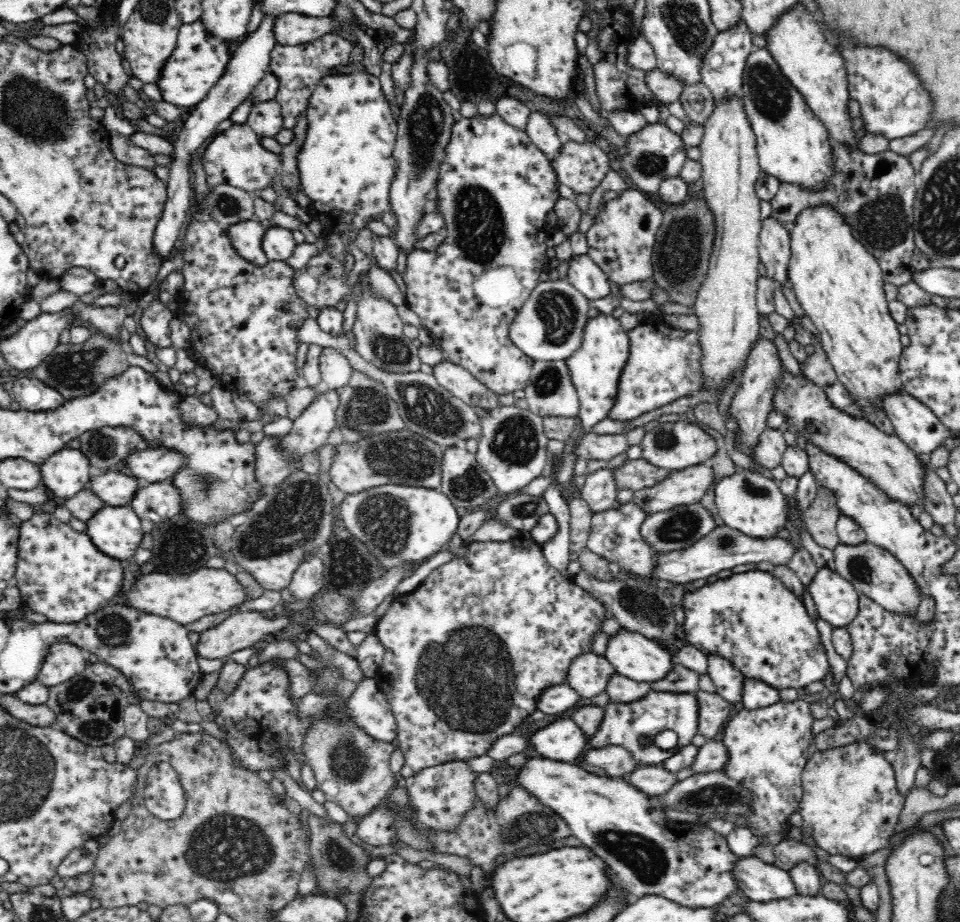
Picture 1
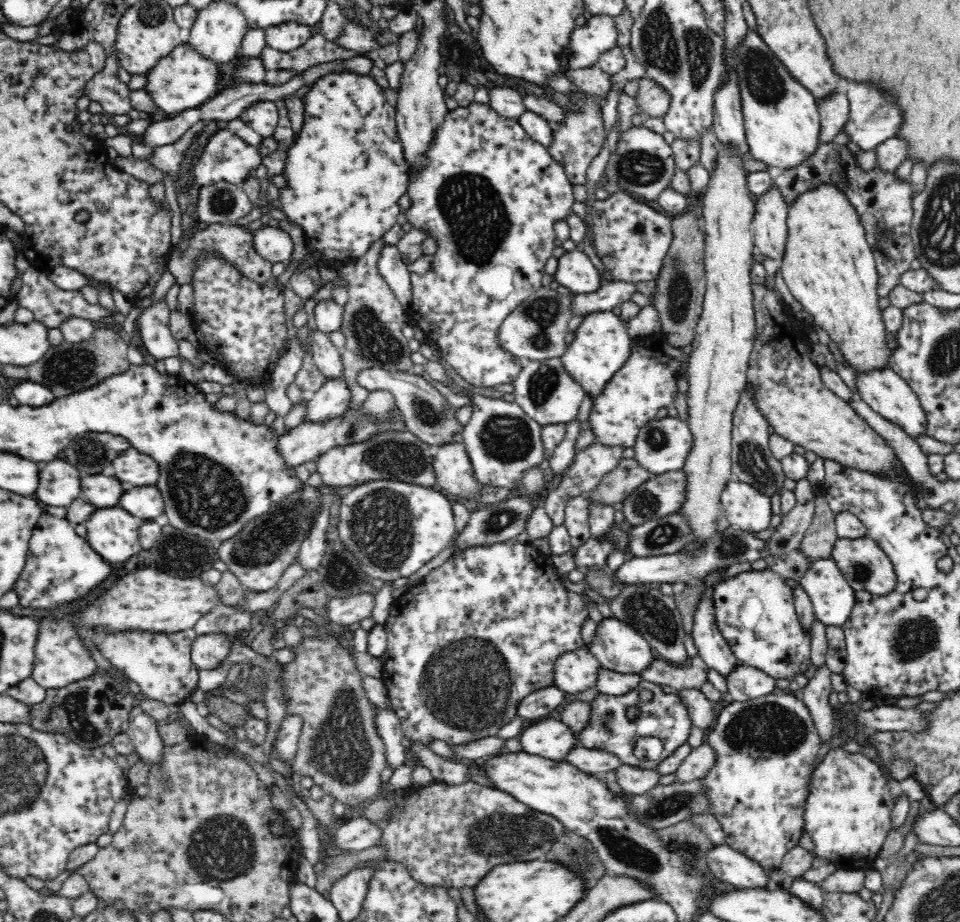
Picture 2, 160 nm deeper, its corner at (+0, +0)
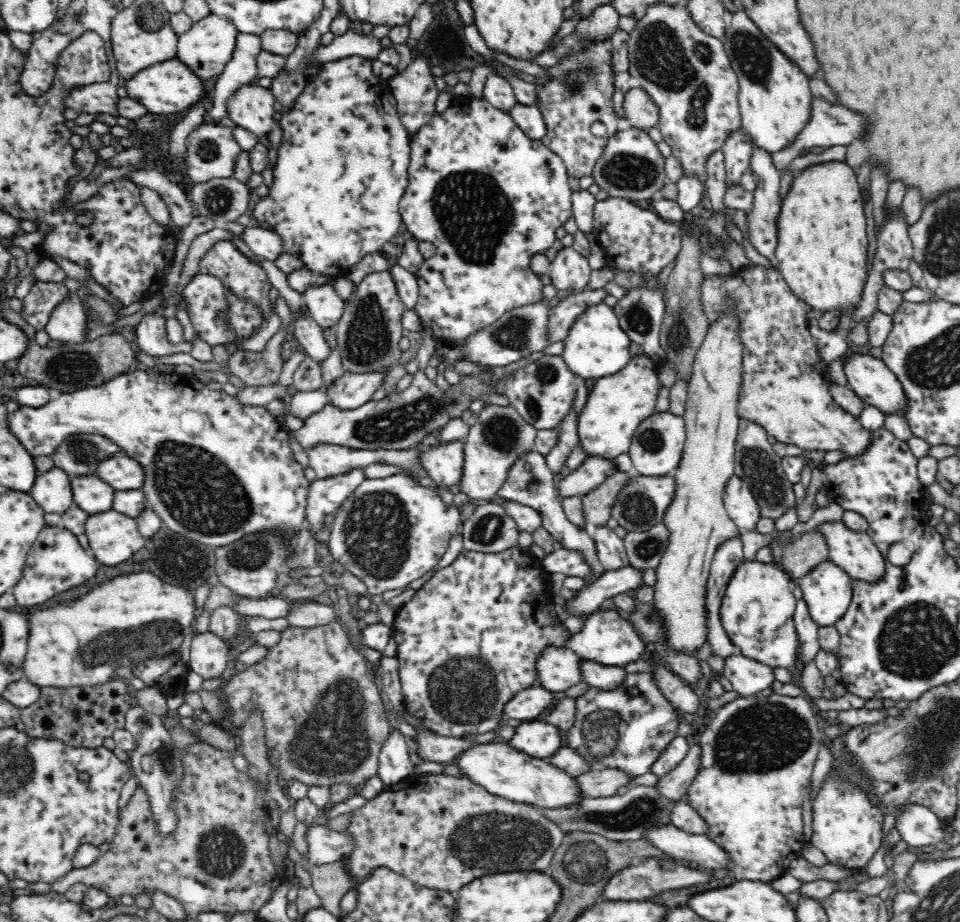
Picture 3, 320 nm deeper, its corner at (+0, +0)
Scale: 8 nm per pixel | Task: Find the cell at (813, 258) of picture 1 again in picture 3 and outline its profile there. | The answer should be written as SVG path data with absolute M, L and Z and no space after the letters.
M828 161L812 164L802 170L792 182L784 198L778 220L778 244L775 256L778 271L790 287L793 295L810 306L813 312L838 312L848 324L854 316L868 278L868 238L863 199L853 168L845 162Z

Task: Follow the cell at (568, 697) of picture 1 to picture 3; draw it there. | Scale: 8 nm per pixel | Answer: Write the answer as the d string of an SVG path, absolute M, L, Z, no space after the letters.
M537 685L518 692L506 704L504 712L508 712L507 715L510 718L514 718L519 722L538 720L538 716L542 716L548 710L552 710L554 702L556 702L554 691Z

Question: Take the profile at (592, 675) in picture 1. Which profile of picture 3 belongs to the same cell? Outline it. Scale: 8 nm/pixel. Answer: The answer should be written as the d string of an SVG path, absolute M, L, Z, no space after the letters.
M546 647L539 661L538 686L564 692L583 682L583 660L572 648Z

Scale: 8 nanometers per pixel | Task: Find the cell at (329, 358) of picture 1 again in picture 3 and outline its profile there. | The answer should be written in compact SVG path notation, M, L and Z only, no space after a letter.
M302 308L302 318L292 324L291 330L308 357L319 365L330 356L331 348L328 344L325 330Z

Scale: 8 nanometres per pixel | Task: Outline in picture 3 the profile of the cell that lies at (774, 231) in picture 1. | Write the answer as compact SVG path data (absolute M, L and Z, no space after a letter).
M759 148L752 150L749 167L758 175L758 187L752 192L754 195L754 204L752 210L746 214L747 230L749 232L750 243L762 256L772 258L775 254L776 244L778 244L778 220L782 212L784 196L780 192L780 171L771 161L771 155Z

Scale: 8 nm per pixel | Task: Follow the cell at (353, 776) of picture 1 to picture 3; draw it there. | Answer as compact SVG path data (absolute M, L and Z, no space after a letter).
M336 620L330 624L322 626L311 627L292 627L288 626L280 631L280 642L276 645L267 648L268 653L258 663L247 668L246 671L240 673L230 673L226 682L221 687L224 694L226 704L230 707L230 719L223 726L228 731L235 735L239 733L238 728L242 723L245 723L245 718L249 717L247 714L252 707L260 705L262 707L262 715L264 715L264 727L266 727L266 746L276 747L276 752L272 754L272 761L279 766L279 778L289 783L292 780L300 781L308 786L326 786L331 788L335 784L345 784L345 786L352 786L355 790L363 786L370 778L378 775L379 768L379 752L389 733L390 725L386 717L386 708L382 704L380 692L376 687L376 683L368 678L368 668L366 666L366 659L362 653L358 652L350 643L351 640L342 629L340 621Z

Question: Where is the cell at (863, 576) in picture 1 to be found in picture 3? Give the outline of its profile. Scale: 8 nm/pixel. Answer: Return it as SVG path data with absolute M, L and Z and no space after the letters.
M841 521L819 526L827 536L830 561L842 568L852 581L876 585L884 579L887 561L867 533L852 532Z

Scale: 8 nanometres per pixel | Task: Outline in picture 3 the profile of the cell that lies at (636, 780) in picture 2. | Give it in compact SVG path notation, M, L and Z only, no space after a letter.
M599 768L593 769L588 774L576 777L584 798L602 798L616 795L618 788L627 786L632 782L633 776L620 768Z

